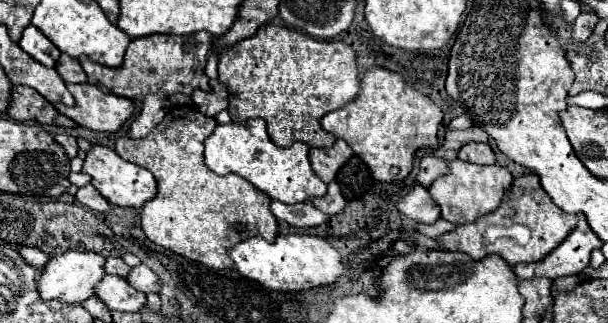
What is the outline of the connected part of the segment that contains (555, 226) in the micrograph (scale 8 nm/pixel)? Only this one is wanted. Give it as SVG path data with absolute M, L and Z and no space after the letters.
M529 173L515 179L511 191L505 195L501 205L493 213L479 217L475 223L459 225L455 231L437 237L437 241L441 249L463 251L475 261L497 253L513 267L517 263L533 263L549 255L563 241L563 237L567 237L571 229L575 229L575 225L577 215L559 209L541 187L539 177Z

